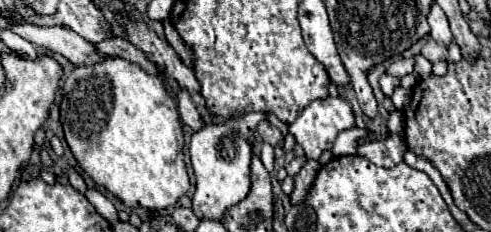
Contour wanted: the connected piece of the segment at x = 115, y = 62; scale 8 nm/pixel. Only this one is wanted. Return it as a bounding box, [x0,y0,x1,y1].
[61,57,189,211]

